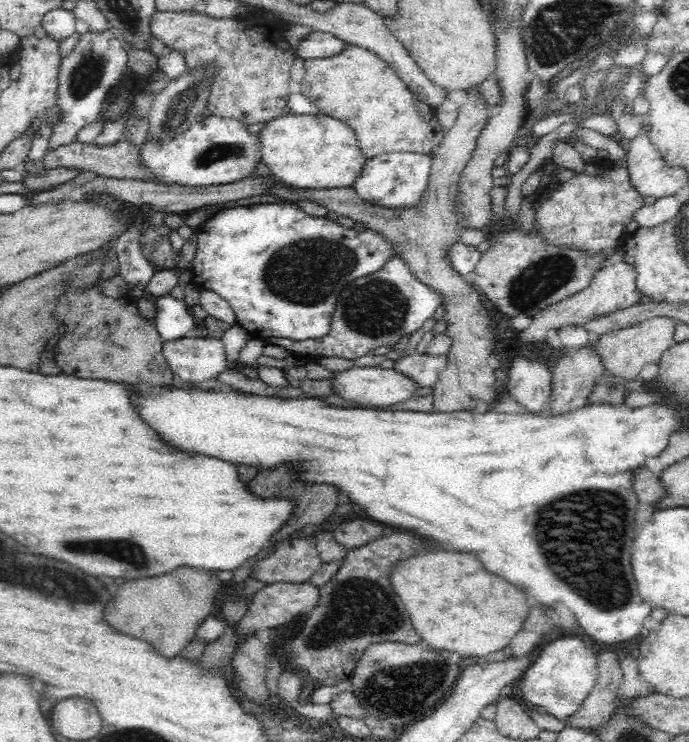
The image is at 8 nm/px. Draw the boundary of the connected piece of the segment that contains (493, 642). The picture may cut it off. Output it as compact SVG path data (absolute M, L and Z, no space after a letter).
M436 550L424 552L416 558L406 558L406 562L397 562L394 566L394 574L389 576L390 584L394 582L394 593L402 598L414 630L424 645L450 650L450 654L458 652L462 657L482 657L504 648L512 636L521 630L520 626L525 624L529 617L529 612L526 612L529 611L529 604L526 604L522 591L504 578L490 573L476 558L472 554Z

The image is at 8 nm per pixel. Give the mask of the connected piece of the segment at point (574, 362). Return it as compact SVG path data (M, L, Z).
M596 340L586 343L584 348L571 355L564 355L557 362L550 364L551 370L551 395L545 412L549 415L560 415L566 411L575 411L587 404L587 398L593 386L597 383L596 378L604 376L602 358L597 352Z

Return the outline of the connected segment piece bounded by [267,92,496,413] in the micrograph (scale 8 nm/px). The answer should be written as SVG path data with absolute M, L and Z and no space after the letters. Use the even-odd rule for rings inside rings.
M476 92L468 94L468 100L464 100L464 104L460 106L459 115L451 130L445 132L445 136L440 146L432 152L431 170L429 175L428 188L424 191L420 202L416 207L408 208L404 211L388 210L384 207L372 206L364 203L358 198L353 188L336 188L336 189L307 189L296 188L274 183L268 190L267 194L272 194L276 198L281 198L282 202L288 203L314 203L318 206L326 208L328 213L335 213L337 217L346 217L353 222L360 222L365 230L380 231L382 235L392 245L396 245L396 251L405 265L409 267L414 275L426 286L432 287L433 290L440 291L442 294L441 304L444 306L445 315L445 331L443 332L450 340L452 346L448 350L448 364L441 370L439 378L434 384L432 397L434 397L434 410L440 413L454 413L461 410L473 410L474 400L482 398L484 402L490 404L494 400L496 394L494 387L494 369L490 367L488 358L495 352L494 332L491 328L491 318L488 311L483 307L484 303L480 299L481 293L472 287L470 278L463 277L458 271L454 270L450 261L447 260L447 250L451 245L460 242L460 233L458 233L459 222L456 215L456 198L458 194L458 186L461 179L462 171L471 159L471 154L476 148L478 136L485 128L486 108L476 100L474 96Z

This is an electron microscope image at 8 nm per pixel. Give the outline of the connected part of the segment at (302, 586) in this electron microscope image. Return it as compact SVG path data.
M279 580L256 592L242 626L250 633L282 626L300 614L310 614L320 597L321 588L313 584Z

